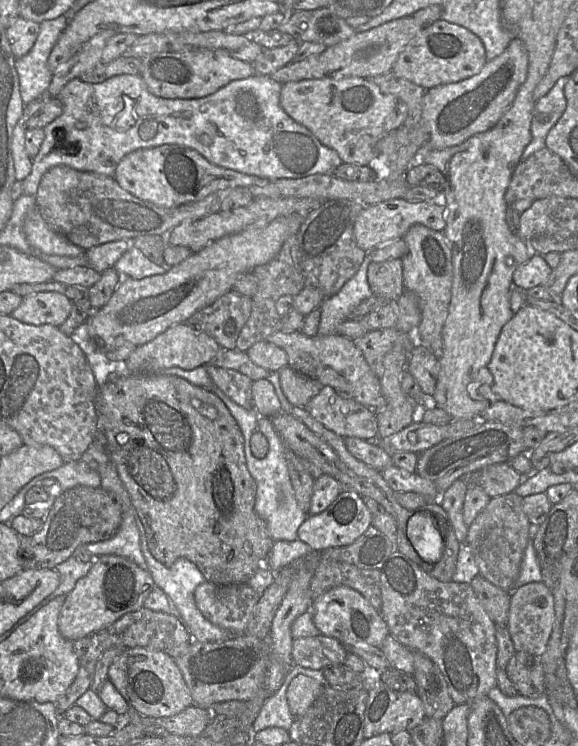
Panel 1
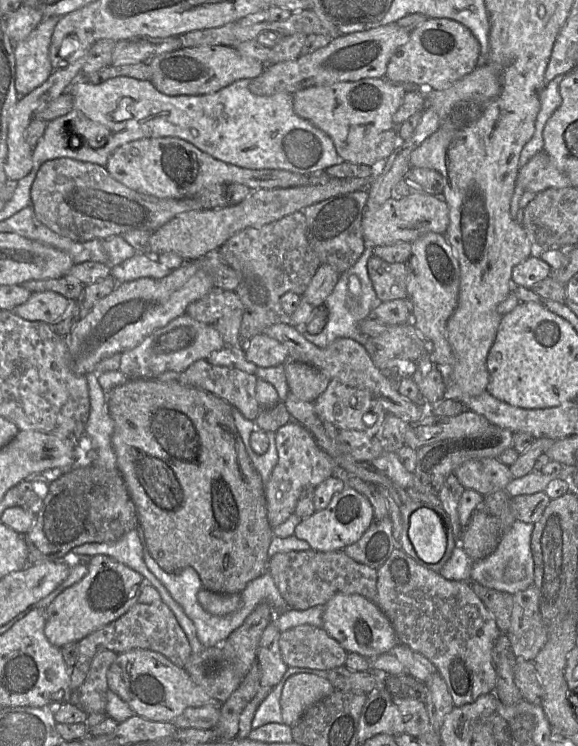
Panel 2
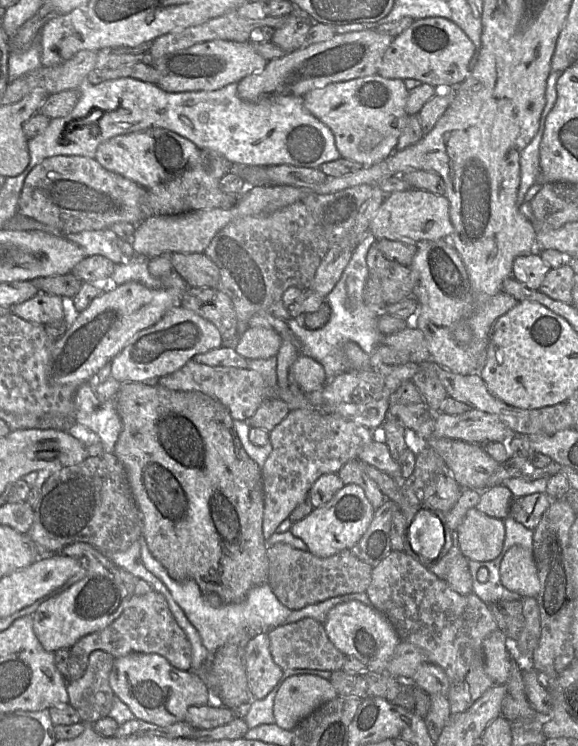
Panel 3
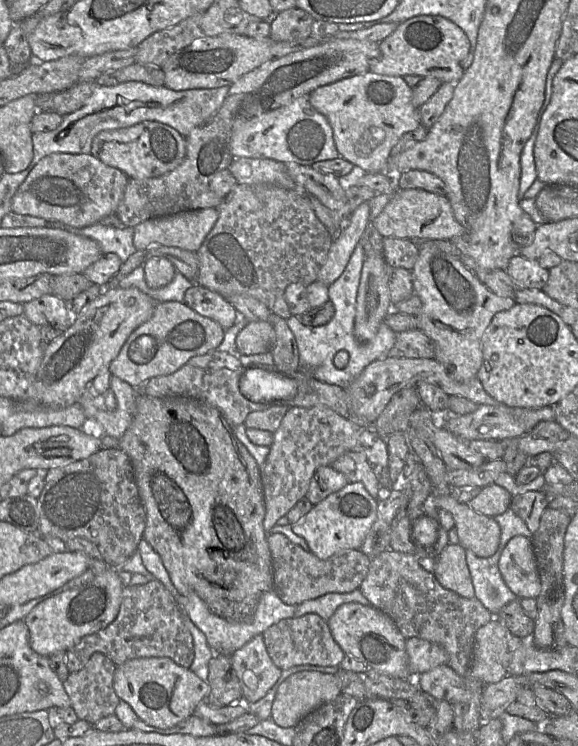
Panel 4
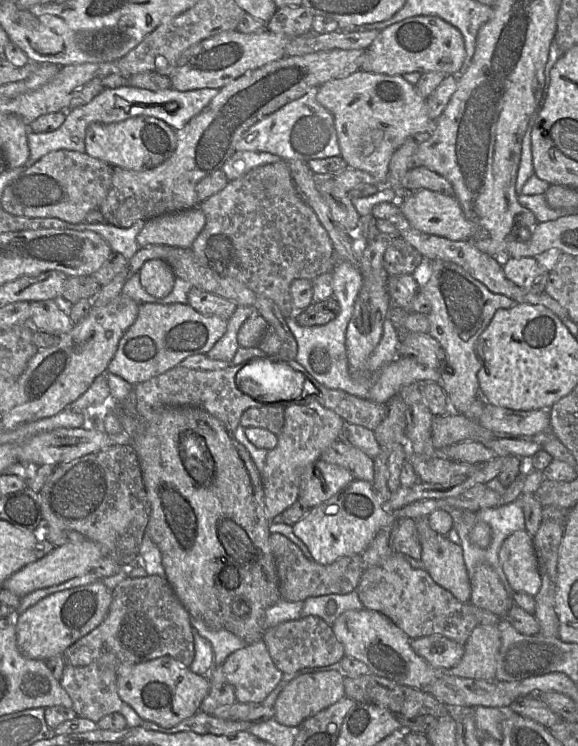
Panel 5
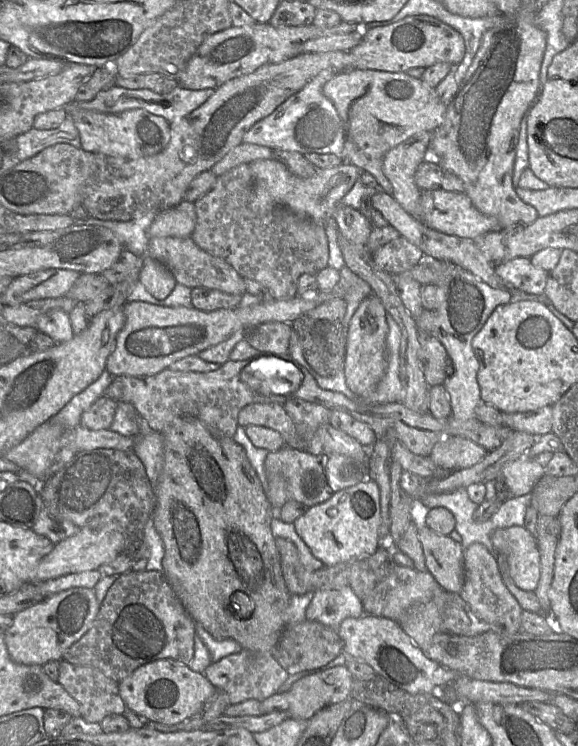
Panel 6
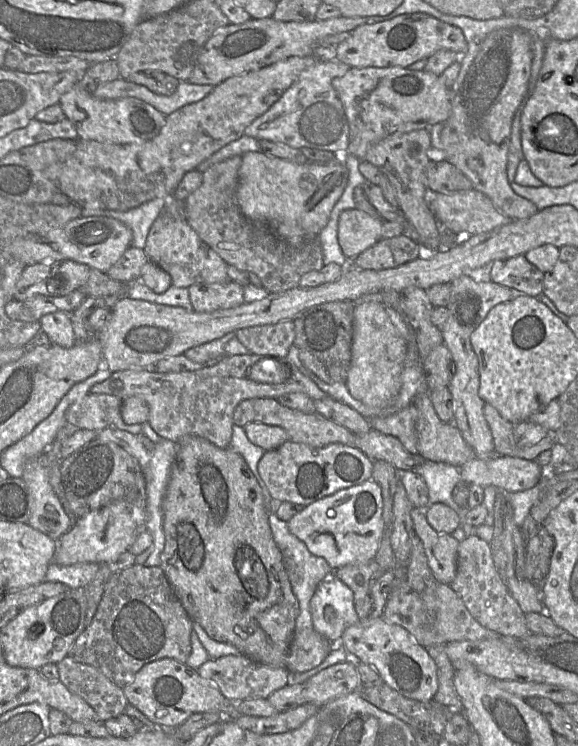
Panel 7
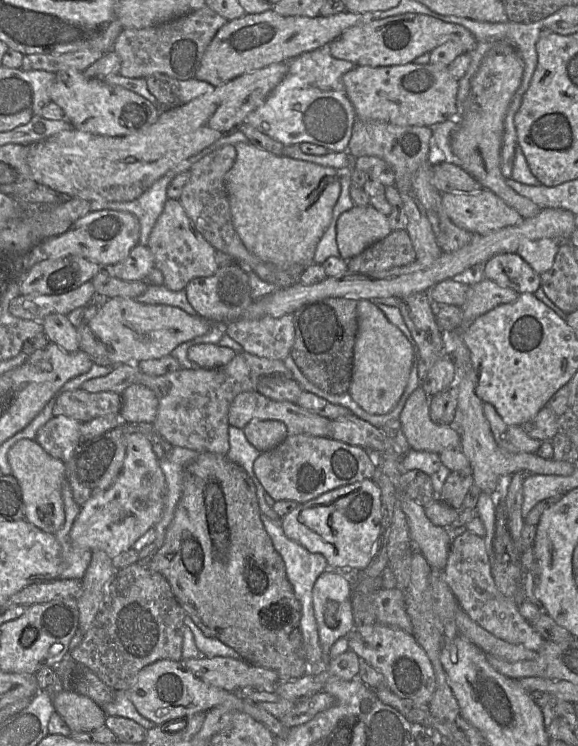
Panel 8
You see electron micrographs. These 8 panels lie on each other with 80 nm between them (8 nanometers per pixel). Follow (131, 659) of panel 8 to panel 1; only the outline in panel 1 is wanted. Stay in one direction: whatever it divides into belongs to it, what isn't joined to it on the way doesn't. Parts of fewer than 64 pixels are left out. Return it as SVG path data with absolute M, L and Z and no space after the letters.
M145 607L129 612L117 621L96 632L91 636L91 642L86 654L80 660L79 671L73 683L70 685L66 693L56 702L59 713L59 719L66 710L76 705L76 701L86 691L90 689L95 666L101 655L110 648L134 648L141 647L149 650L157 650L164 652L173 659L185 654L192 642L192 637L182 622L173 614L157 612Z

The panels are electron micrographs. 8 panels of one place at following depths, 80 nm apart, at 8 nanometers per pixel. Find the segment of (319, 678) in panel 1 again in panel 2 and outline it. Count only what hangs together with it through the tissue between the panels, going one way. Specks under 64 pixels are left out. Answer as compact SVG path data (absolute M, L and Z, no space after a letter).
M288 667L280 682L272 688L271 692L257 708L252 720L252 729L259 728L269 723L283 724L280 706L281 692L286 680L290 676L299 673L314 674L324 679L328 678L327 670Z

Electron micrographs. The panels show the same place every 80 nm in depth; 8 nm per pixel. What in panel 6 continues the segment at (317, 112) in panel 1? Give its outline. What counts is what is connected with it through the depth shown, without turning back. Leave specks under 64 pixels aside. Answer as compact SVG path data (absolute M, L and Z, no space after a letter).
M349 69L326 82L322 92L333 103L343 126L344 162L371 174L389 195L392 186L382 169L385 154L420 132L433 132L443 123L447 110L435 89L405 72Z

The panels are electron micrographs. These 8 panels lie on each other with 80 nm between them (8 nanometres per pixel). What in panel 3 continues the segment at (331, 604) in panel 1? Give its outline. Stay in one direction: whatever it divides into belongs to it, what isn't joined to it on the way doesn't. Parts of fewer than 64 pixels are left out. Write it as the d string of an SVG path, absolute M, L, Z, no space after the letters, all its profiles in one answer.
M358 600L342 602L334 606L323 624L331 642L344 654L359 659L367 670L386 672L387 665L401 641L391 622L372 605Z

